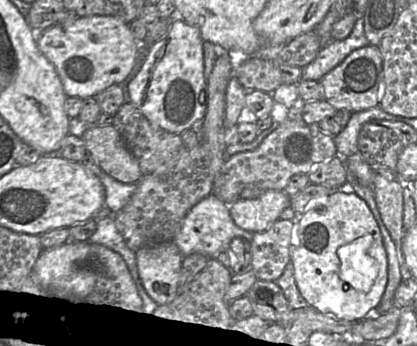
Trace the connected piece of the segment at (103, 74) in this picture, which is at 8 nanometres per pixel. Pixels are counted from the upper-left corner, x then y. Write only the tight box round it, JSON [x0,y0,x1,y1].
[37,16,140,100]

